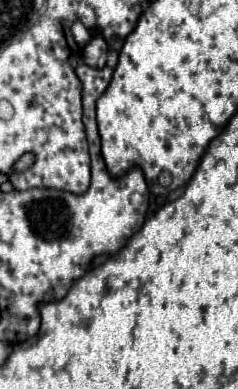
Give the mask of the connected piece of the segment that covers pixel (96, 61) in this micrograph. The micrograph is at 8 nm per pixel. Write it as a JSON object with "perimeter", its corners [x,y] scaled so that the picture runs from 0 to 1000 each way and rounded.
{"perimeter":[[[408,93],[349,123],[349,159],[382,175],[433,175],[441,154],[450,154],[450,118],[441,103]]]}

